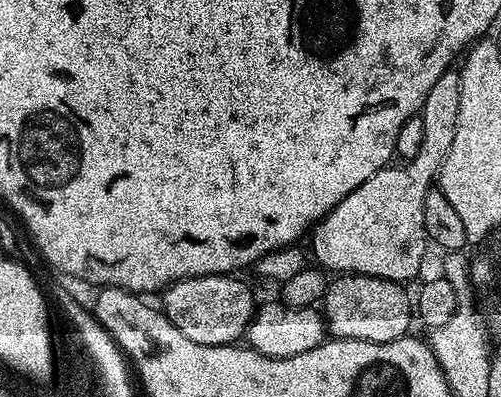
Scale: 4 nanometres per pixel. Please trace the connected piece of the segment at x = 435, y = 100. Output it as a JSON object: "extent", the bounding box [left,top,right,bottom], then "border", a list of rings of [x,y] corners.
{"extent":[310,69,460,285],"border":[[[449,69],[434,85],[434,89],[430,89],[430,93],[426,93],[426,101],[420,107],[418,112],[423,126],[422,146],[418,148],[418,157],[405,162],[404,167],[396,167],[397,165],[389,165],[383,167],[378,173],[374,173],[374,177],[370,177],[370,181],[362,181],[362,185],[358,185],[358,189],[354,189],[354,193],[350,193],[336,208],[328,215],[325,215],[319,223],[313,226],[310,232],[310,240],[312,239],[312,255],[317,264],[325,272],[328,273],[351,273],[354,275],[369,275],[370,277],[382,277],[386,281],[394,281],[401,285],[407,284],[407,279],[412,279],[420,271],[420,266],[424,263],[424,254],[430,248],[430,240],[426,233],[426,217],[424,216],[424,206],[426,205],[426,193],[433,190],[434,184],[437,182],[442,165],[446,161],[446,153],[450,153],[450,145],[454,145],[454,133],[458,133],[458,101],[460,100],[460,72],[456,69]]]}

